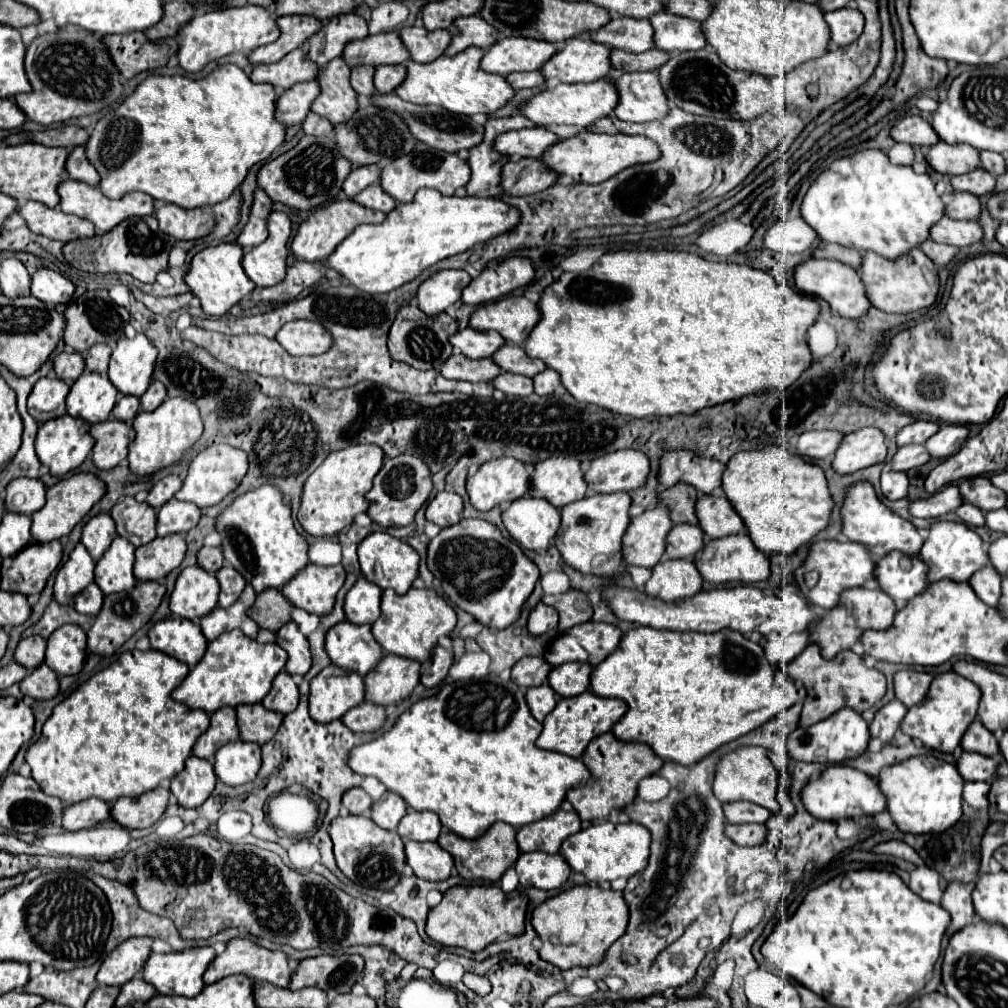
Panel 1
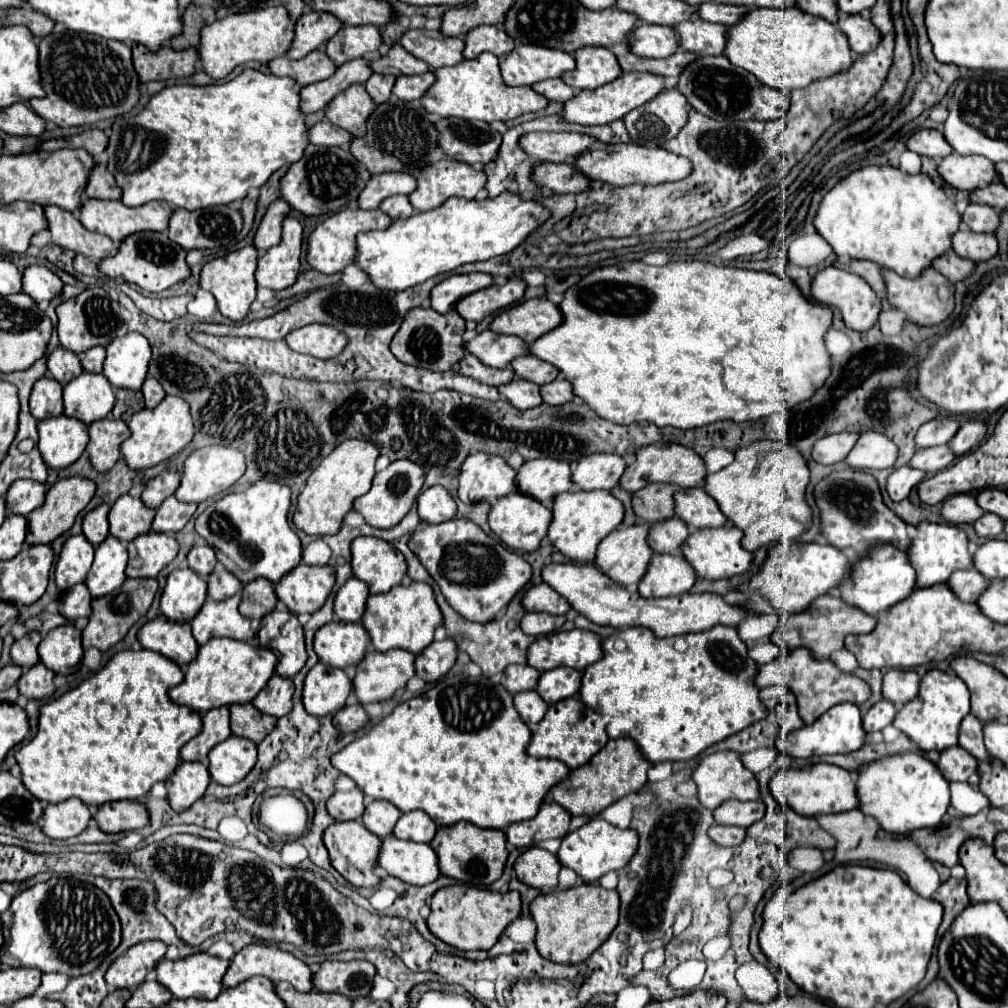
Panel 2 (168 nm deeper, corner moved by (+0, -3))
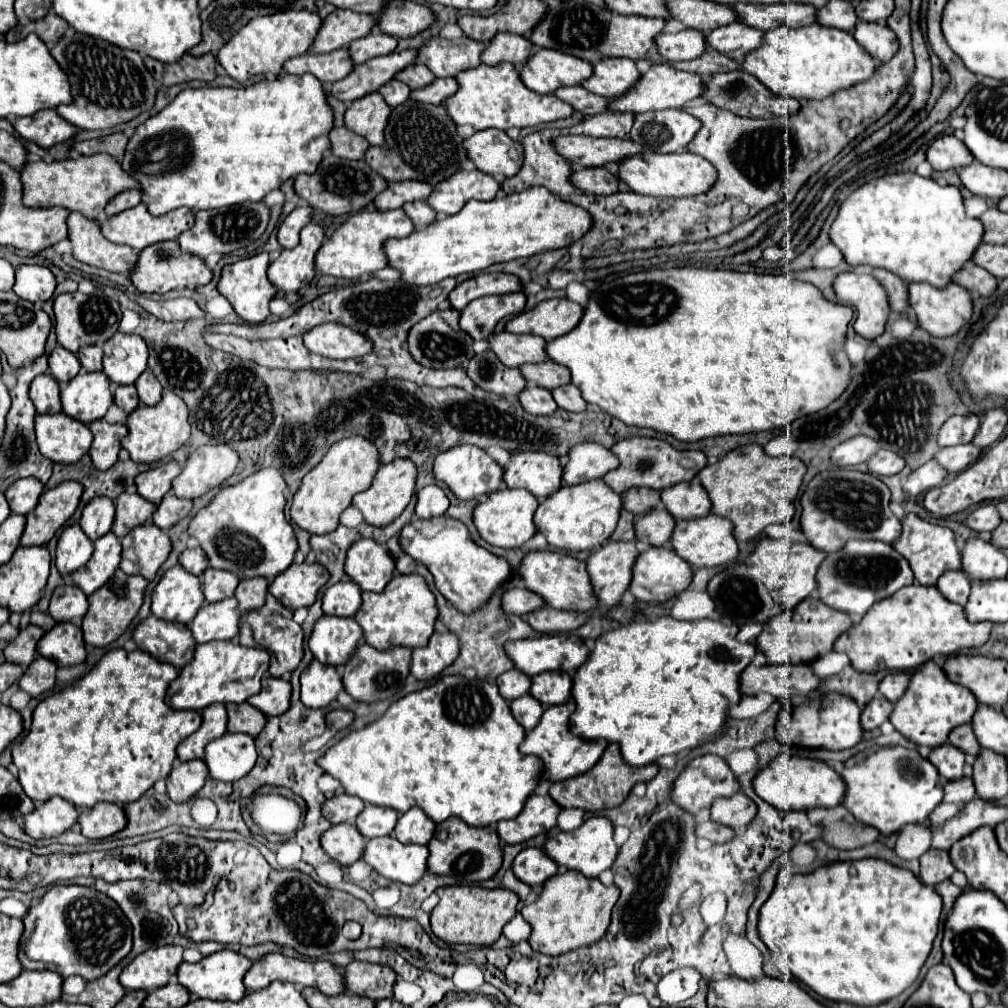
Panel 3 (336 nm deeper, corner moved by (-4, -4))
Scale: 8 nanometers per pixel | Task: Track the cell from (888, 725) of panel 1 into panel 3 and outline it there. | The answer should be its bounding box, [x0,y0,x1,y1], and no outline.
[862,698,894,730]

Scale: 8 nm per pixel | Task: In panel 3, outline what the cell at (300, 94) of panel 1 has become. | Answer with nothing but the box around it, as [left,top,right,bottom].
[326,50,416,102]

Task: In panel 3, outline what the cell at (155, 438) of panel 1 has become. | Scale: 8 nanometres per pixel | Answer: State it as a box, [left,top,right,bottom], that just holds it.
[122,392,190,464]

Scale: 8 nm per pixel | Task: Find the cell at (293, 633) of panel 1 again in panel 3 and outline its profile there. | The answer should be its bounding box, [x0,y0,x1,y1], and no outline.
[248,594,304,678]

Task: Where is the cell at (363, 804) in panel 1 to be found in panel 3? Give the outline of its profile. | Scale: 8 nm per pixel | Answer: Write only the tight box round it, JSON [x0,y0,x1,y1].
[322,794,364,824]

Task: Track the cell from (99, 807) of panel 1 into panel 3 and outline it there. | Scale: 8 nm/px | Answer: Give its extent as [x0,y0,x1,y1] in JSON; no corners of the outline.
[24,798,78,840]

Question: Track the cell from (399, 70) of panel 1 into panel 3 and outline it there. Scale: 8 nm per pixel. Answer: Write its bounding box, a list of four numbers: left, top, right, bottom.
[410,78,458,104]

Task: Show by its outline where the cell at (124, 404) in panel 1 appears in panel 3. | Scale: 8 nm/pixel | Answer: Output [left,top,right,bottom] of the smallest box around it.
[114,386,140,414]

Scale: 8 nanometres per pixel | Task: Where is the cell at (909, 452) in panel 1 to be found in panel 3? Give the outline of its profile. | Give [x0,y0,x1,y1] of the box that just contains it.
[934,444,982,474]

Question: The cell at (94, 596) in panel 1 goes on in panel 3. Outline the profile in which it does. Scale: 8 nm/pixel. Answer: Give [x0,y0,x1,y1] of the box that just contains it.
[50,584,88,622]

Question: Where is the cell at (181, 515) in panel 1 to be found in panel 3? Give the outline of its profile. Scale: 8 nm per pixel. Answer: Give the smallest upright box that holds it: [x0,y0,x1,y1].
[152,492,192,530]

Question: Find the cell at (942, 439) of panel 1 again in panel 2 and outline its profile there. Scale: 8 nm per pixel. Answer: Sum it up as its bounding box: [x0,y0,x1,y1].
[948,419,988,457]

